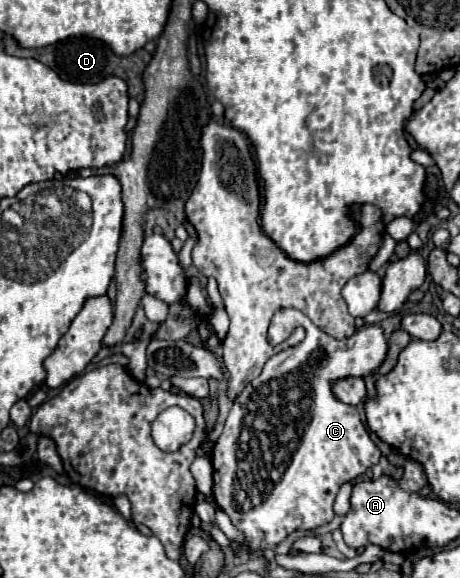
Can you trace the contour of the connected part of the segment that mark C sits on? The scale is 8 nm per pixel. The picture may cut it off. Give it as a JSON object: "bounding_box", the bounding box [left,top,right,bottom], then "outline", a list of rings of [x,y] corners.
{"bounding_box":[212,326,388,554],"outline":[[[364,326],[362,330],[358,330],[354,336],[346,338],[346,340],[336,340],[328,334],[324,334],[322,330],[308,330],[306,338],[298,344],[298,346],[292,346],[288,350],[282,350],[278,352],[276,356],[272,356],[266,366],[262,368],[262,374],[258,378],[254,378],[244,390],[242,394],[234,400],[234,406],[228,414],[228,420],[226,420],[226,426],[224,426],[224,432],[220,434],[220,438],[216,440],[214,444],[214,450],[212,450],[212,468],[214,468],[214,500],[216,504],[230,516],[232,524],[244,534],[244,548],[252,554],[252,552],[260,552],[260,550],[274,550],[288,534],[296,532],[296,530],[302,530],[302,532],[308,532],[308,530],[314,530],[322,524],[328,524],[332,518],[334,518],[334,512],[332,512],[332,504],[334,504],[334,498],[336,498],[336,492],[340,488],[340,484],[344,482],[350,482],[354,480],[356,476],[364,474],[372,464],[378,462],[380,458],[380,450],[378,446],[374,444],[368,428],[364,426],[364,422],[360,420],[360,414],[354,406],[348,406],[344,402],[340,402],[336,396],[334,396],[334,390],[332,386],[336,382],[340,382],[340,378],[350,378],[350,376],[366,376],[366,374],[372,374],[384,360],[386,356],[386,350],[388,350],[388,344],[386,344],[386,336],[382,332],[382,328],[378,326]]]}

